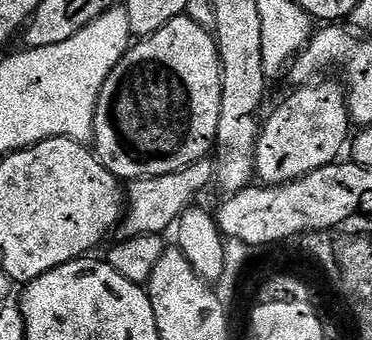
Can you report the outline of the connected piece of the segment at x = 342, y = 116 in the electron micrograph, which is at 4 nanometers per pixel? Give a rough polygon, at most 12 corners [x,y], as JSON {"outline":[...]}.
{"outline":[[295,88],[255,145],[262,185],[332,165],[353,130],[347,91]]}

